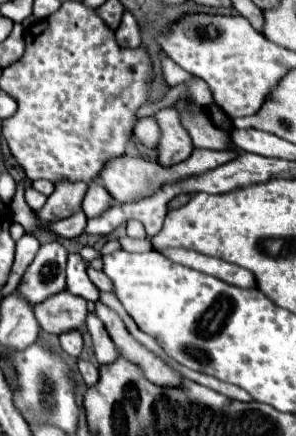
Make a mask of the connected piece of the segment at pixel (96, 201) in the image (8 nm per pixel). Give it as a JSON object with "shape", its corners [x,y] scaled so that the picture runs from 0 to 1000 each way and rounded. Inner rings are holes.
{"shape":[[[301,420],[280,466],[274,466],[274,479],[294,498],[321,498],[321,493],[361,484],[375,475],[375,466],[382,466],[382,452],[368,452],[368,443],[355,443],[355,433],[341,424]]]}

